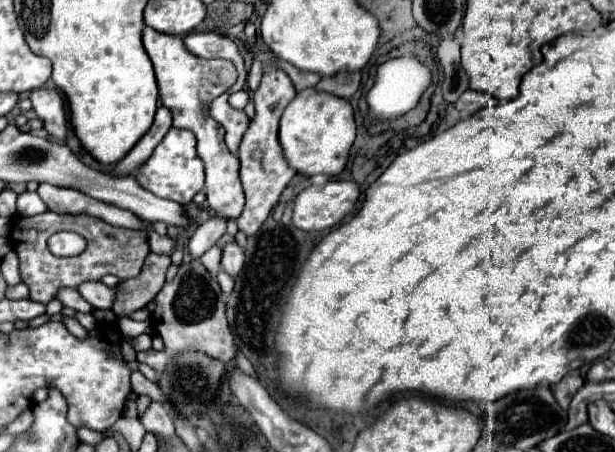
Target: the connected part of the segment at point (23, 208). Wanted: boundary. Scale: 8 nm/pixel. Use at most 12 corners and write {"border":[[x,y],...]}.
{"border":[[23,192],[17,198],[17,216],[43,214],[47,206],[37,192]]}

